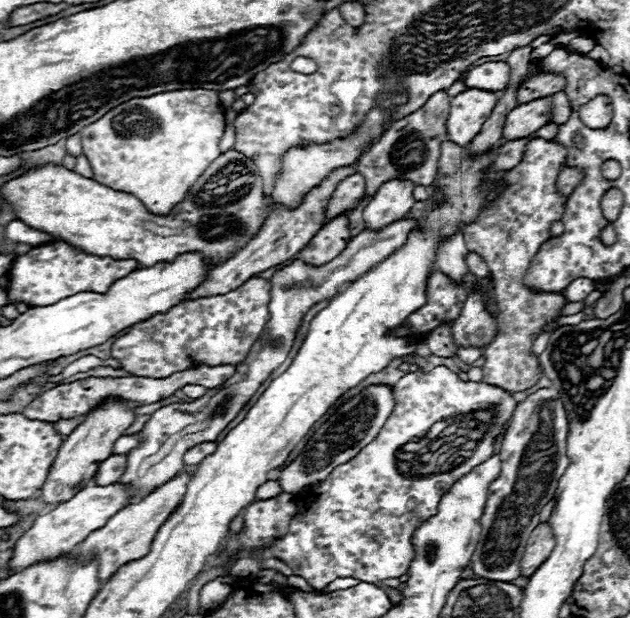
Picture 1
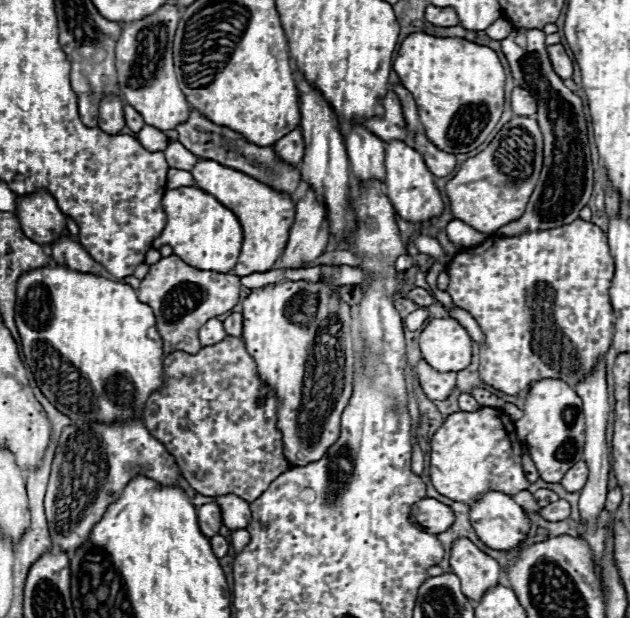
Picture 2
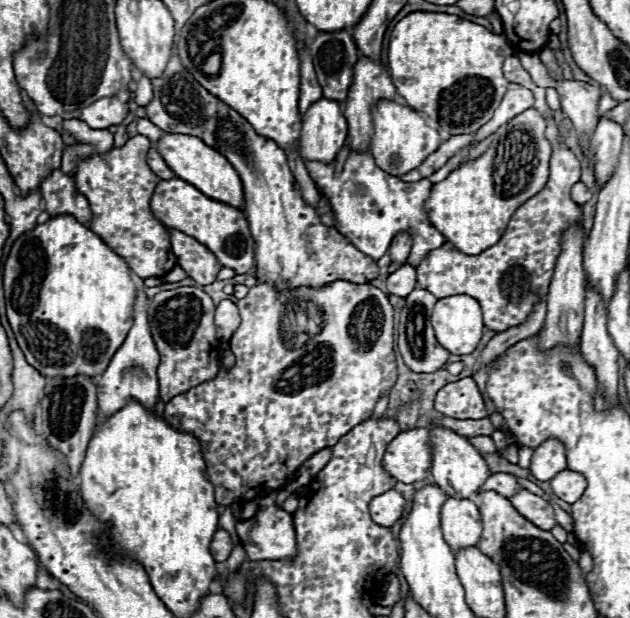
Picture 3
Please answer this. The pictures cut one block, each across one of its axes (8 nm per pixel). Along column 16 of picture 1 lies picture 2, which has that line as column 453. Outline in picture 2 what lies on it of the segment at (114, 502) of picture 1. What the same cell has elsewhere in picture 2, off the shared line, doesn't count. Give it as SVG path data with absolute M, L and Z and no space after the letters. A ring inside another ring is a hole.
M458 538L452 542L450 566L462 580L462 592L472 600L480 600L488 588L500 582L498 562L484 554L468 538Z

